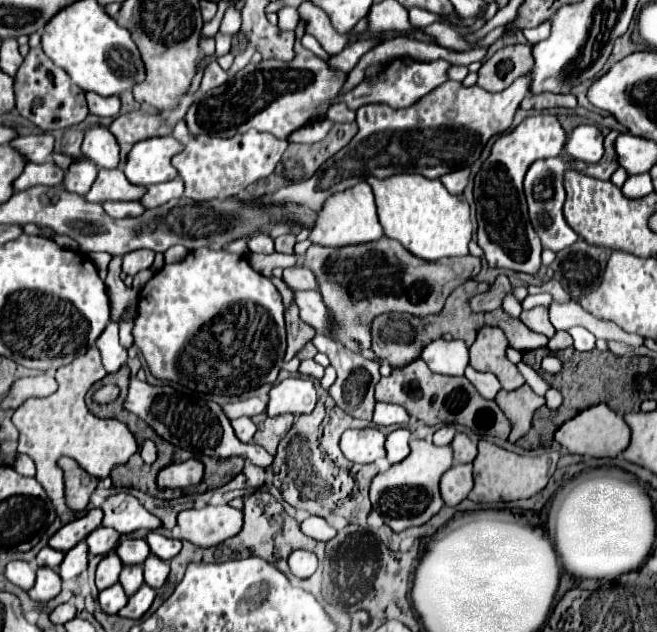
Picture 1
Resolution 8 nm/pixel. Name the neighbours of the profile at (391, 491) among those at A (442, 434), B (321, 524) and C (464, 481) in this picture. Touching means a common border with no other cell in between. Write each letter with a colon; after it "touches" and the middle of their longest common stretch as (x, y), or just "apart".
A: touches (439, 444)
B: apart
C: touches (439, 484)

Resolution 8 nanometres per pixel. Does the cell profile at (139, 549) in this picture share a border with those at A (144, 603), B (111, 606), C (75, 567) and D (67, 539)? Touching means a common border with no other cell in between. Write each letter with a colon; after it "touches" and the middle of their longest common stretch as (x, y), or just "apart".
A: apart
B: apart
C: apart
D: apart

